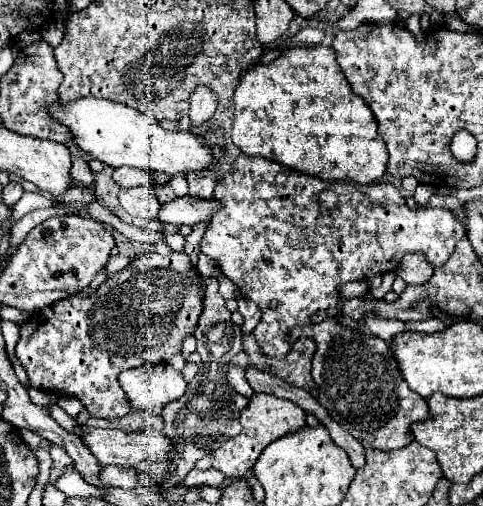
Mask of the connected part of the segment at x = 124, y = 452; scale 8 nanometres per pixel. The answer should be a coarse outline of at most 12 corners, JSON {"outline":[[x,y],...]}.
{"outline":[[94,429],[82,441],[102,465],[172,461],[164,431]]}

